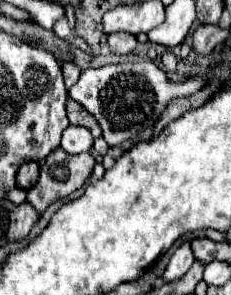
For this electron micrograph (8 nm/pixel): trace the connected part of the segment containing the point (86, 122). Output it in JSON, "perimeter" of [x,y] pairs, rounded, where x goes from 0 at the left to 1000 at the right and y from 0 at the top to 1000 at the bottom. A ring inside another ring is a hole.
{"perimeter":[[[290,336],[290,397],[316,424],[377,431],[403,464],[437,464],[437,437],[429,437],[429,417],[411,410],[411,397],[394,397],[394,383],[377,383],[377,369],[359,369],[342,349],[325,349],[307,336]]]}

